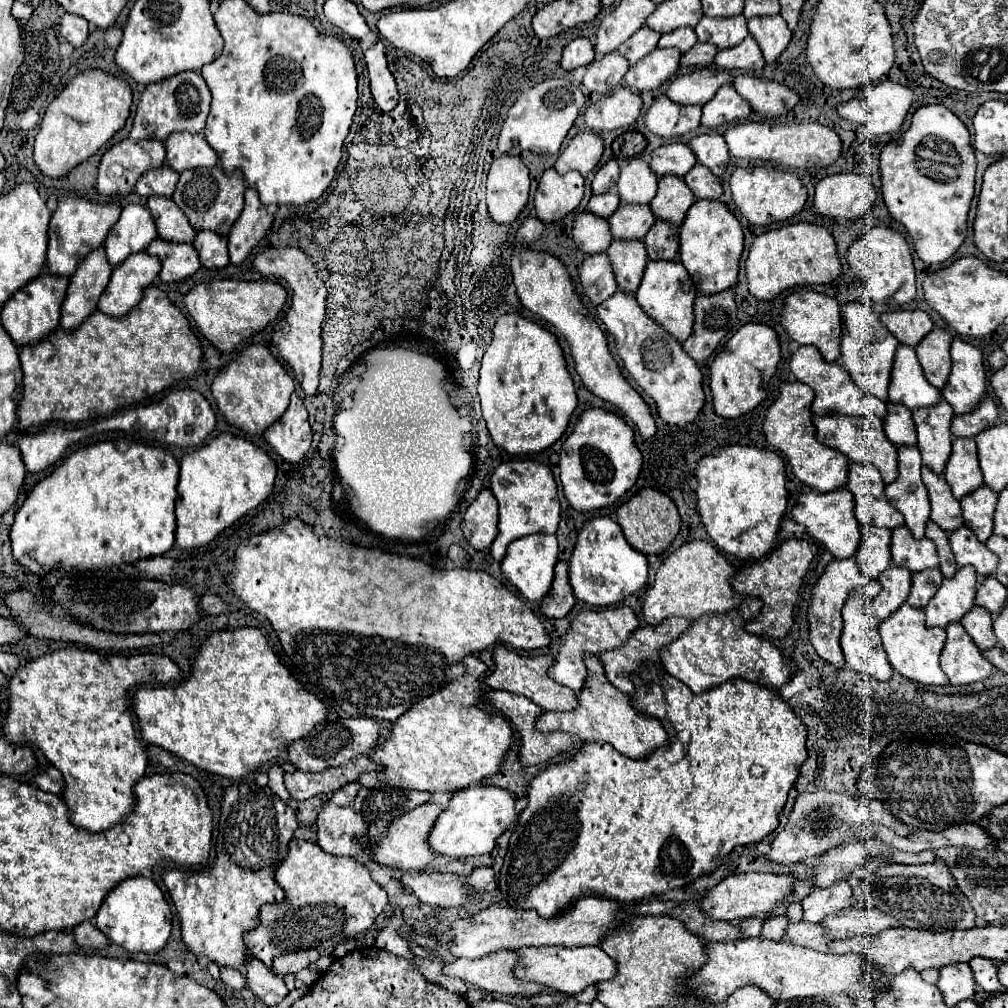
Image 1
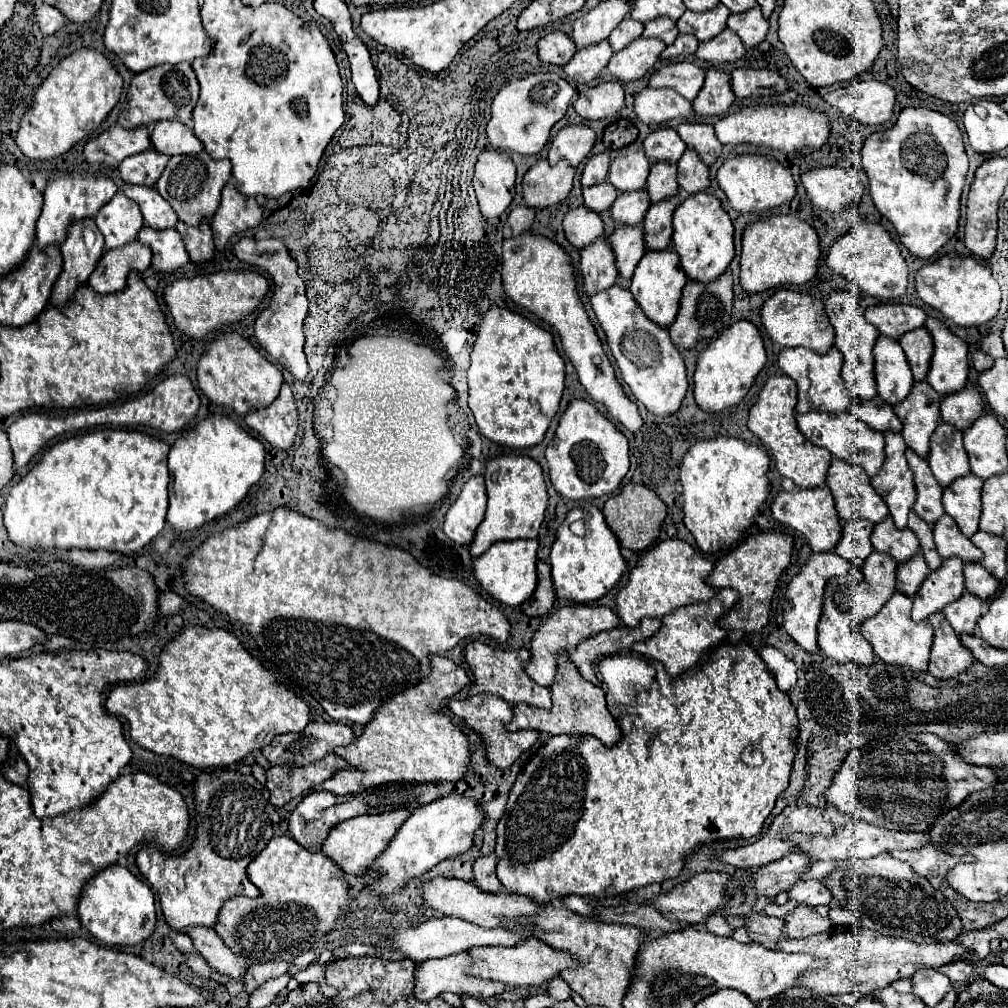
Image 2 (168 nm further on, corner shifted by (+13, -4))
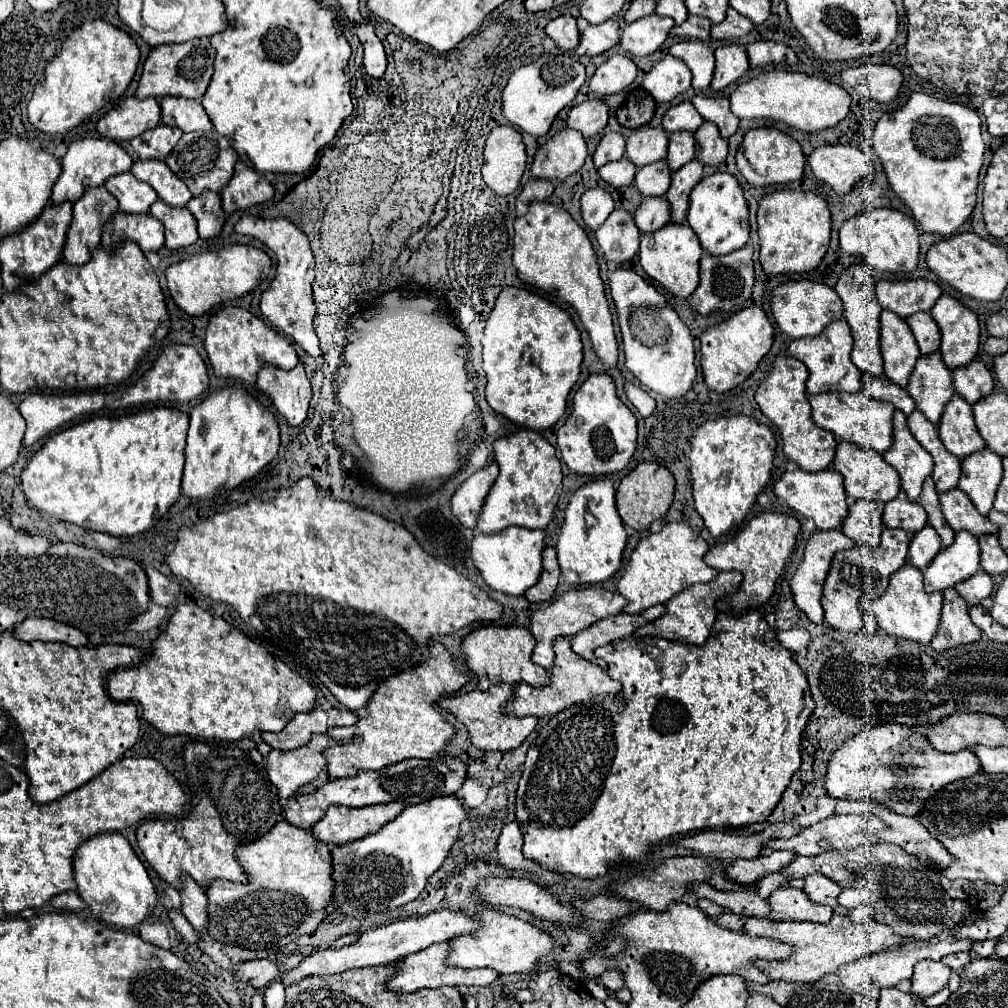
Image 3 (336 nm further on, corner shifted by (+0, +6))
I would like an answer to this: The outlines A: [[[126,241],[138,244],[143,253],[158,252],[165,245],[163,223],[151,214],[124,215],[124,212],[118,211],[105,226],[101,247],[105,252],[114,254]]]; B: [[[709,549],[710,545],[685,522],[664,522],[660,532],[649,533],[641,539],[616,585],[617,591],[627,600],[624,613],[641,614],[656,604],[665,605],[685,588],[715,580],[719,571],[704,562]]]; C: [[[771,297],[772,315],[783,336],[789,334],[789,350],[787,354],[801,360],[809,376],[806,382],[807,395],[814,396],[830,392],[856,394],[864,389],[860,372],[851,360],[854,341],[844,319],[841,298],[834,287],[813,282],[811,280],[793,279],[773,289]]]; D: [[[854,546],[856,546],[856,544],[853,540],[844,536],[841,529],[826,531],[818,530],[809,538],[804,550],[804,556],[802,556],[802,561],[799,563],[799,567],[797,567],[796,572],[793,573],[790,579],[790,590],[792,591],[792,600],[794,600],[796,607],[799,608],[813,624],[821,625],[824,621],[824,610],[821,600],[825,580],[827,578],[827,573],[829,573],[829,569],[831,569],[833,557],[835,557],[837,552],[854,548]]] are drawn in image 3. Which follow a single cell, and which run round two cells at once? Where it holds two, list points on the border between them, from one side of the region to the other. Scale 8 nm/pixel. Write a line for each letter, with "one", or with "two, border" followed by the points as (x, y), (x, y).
A: one
B: one
C: two, border (843, 319), (832, 321), (816, 335), (789, 340)
D: one

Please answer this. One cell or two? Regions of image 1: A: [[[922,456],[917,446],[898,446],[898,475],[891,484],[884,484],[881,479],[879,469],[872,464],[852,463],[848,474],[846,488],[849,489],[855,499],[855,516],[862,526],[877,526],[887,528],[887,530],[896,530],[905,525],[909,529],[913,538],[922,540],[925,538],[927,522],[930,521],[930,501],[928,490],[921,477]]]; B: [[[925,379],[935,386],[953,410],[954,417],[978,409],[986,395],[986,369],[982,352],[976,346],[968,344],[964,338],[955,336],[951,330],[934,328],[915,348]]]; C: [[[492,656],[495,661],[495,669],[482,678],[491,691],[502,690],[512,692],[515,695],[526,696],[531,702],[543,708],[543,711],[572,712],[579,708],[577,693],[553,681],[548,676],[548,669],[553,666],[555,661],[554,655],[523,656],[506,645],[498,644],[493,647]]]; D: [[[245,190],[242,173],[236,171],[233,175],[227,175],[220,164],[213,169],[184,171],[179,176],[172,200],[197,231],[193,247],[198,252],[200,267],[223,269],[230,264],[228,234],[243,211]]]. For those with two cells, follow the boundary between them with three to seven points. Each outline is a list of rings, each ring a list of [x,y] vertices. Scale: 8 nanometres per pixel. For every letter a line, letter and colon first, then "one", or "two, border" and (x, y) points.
A: two, border (886, 485), (883, 488), (884, 497), (903, 516), (904, 524)
B: two, border (955, 336), (949, 350), (951, 369), (940, 391)
C: one
D: two, border (197, 231), (205, 229), (215, 231), (227, 237)

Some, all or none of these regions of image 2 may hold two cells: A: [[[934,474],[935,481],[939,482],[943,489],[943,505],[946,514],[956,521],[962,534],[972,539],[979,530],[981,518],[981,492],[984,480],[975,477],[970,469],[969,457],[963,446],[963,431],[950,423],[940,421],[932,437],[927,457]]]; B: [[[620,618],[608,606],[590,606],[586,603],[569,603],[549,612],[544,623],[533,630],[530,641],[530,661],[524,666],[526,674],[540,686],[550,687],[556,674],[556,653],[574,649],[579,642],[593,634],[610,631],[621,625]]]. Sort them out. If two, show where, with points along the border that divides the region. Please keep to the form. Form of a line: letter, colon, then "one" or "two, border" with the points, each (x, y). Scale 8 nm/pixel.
A: two, border (971, 471), (957, 478), (943, 487)
B: one

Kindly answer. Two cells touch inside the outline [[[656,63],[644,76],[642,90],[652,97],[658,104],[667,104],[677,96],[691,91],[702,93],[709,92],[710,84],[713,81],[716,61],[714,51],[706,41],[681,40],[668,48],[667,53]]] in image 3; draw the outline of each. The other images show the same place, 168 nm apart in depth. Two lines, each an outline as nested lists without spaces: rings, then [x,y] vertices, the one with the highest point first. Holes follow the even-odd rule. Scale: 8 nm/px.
[[[681,40],[668,48],[666,54],[683,60],[683,63],[689,67],[694,92],[709,92],[716,61],[714,51],[706,41]]]
[[[664,54],[644,76],[642,90],[658,104],[667,104],[677,96],[691,91],[692,74],[683,60]]]

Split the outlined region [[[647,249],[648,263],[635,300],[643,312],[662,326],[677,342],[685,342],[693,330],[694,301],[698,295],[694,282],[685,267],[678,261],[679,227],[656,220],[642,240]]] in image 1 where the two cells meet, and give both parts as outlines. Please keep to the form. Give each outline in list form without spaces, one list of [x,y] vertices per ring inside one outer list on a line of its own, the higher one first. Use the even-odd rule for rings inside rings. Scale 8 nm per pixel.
[[[656,220],[642,240],[648,261],[676,261],[679,255],[679,227]]]
[[[648,261],[635,300],[643,312],[662,326],[677,342],[685,342],[693,330],[694,301],[698,295],[694,282],[680,261]]]

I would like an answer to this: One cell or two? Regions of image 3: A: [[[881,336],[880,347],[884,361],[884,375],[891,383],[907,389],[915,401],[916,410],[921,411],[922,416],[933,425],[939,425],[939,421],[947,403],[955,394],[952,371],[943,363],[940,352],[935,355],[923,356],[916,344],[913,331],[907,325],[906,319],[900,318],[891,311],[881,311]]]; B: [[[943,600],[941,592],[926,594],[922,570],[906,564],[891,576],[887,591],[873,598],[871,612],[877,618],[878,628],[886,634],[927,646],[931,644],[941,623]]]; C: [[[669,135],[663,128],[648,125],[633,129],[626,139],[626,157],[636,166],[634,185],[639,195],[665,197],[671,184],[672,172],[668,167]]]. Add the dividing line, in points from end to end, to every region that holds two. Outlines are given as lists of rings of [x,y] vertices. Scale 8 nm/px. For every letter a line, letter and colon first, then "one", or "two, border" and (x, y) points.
A: two, border (922, 355), (914, 365), (912, 374), (906, 384), (907, 388)
B: one
C: two, border (665, 159), (659, 159), (638, 169)

